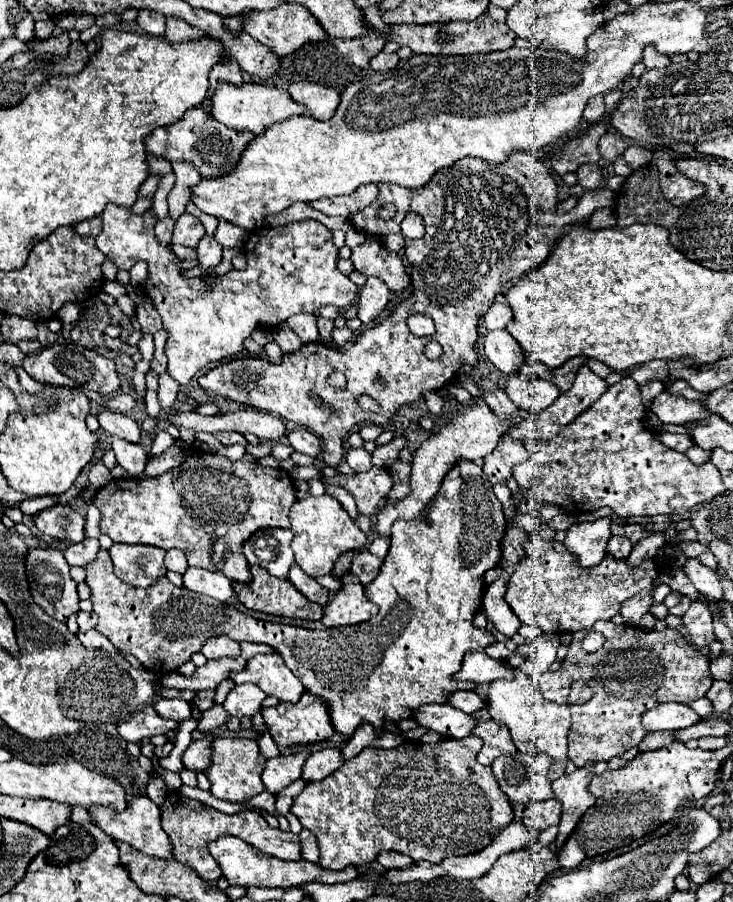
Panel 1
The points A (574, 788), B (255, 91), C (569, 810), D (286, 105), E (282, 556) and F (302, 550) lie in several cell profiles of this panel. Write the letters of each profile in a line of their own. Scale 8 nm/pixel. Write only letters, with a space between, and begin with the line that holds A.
A C
B D
E
F

